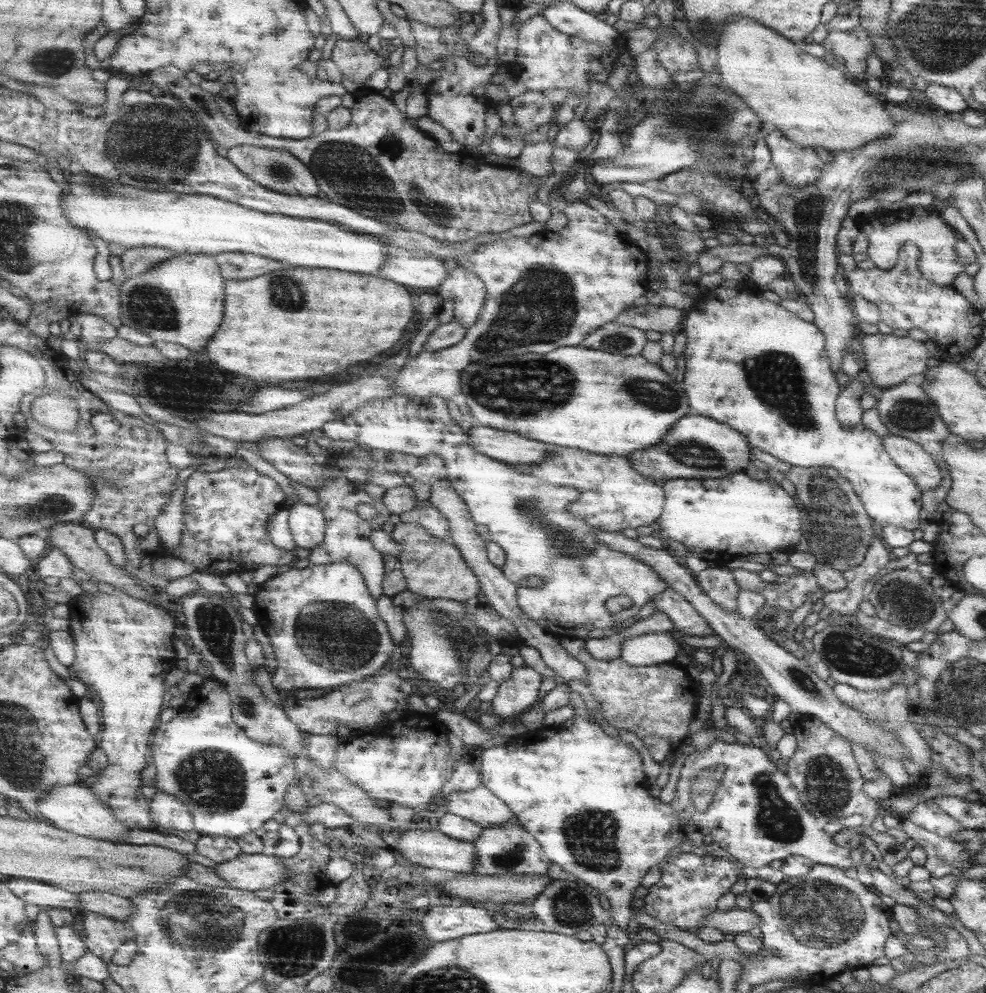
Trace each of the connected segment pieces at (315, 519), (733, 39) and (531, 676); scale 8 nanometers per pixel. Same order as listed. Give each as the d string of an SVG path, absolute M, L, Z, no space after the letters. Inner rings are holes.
M293 504L291 506L291 532L297 548L315 550L323 544L327 534L327 514L319 504Z
M731 18L723 24L719 46L713 48L715 60L713 66L723 78L723 88L729 88L731 94L743 98L747 108L755 112L765 132L781 132L797 146L805 148L823 148L827 152L853 150L865 146L873 138L881 138L891 130L891 120L883 110L883 98L873 98L863 90L861 82L845 80L845 74L829 66L821 58L813 58L803 50L797 50L793 42L779 36L777 32L761 26L751 18Z
M523 666L515 670L511 680L499 688L499 694L491 706L491 714L499 716L501 722L507 722L511 716L523 716L539 698L541 678L543 676L533 668Z

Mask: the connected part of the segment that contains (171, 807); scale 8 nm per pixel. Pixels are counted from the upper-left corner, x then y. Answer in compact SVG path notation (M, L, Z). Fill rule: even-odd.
M157 792L151 800L151 812L155 826L163 828L175 828L183 832L195 830L195 816L191 814L191 808L185 806L185 802L169 792Z

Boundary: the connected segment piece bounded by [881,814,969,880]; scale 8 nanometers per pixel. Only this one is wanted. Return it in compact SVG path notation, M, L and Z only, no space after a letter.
M885 814L881 822L887 828L903 830L917 846L923 848L923 852L927 854L927 860L925 860L923 868L935 880L943 878L945 874L953 874L959 866L965 866L965 860L969 858L961 844L957 844L957 842L953 842L949 838L943 838L939 834L927 832L927 830L923 830L923 828L911 824L911 822L901 820L895 814Z

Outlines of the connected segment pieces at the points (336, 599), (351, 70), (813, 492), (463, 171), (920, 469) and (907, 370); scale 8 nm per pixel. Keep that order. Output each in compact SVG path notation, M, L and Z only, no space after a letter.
M349 562L309 566L303 570L293 568L281 576L275 576L273 580L261 584L261 590L255 594L253 610L259 616L259 624L265 624L267 634L273 640L279 668L271 676L271 684L281 694L291 694L297 688L335 688L359 684L383 670L397 648L397 642L379 612L379 604L367 588L367 578L363 578L363 574Z
M335 38L335 42L337 44L331 60L333 64L337 64L343 78L347 78L349 82L359 82L359 84L369 82L369 76L375 74L377 70L383 70L387 62L383 56L369 50L367 44L359 40Z
M795 468L785 472L785 478L795 486L795 502L807 520L805 550L815 556L815 562L827 562L829 568L843 574L865 560L871 542L871 520L855 494L853 486L833 468Z
M165 66L153 72L153 84L157 88L163 88L165 94L171 92L173 98L181 100L189 110L193 110L199 116L199 124L209 132L209 136L225 146L227 150L237 146L259 146L269 150L291 150L297 158L301 158L319 178L319 188L323 194L329 196L329 200L349 206L355 212L359 210L363 216L375 218L379 222L387 222L391 226L403 226L407 232L423 232L433 238L445 240L445 242L463 242L471 238L479 238L483 234L491 232L509 232L517 226L525 226L535 222L535 216L531 214L531 200L537 198L537 186L529 186L523 182L519 170L515 168L499 168L483 158L469 156L467 152L447 154L439 142L425 136L421 130L415 128L415 122L407 120L403 110L391 102L391 98L383 98L383 94L369 92L365 86L357 92L357 104L351 108L353 120L347 128L329 132L323 130L321 134L315 134L307 140L285 140L285 138L271 138L267 134L257 134L243 130L241 126L235 126L227 120L227 116L217 108L217 100L213 98L213 92L205 92L203 86L195 86L189 82L189 74L175 66Z
M881 436L881 446L885 454L899 466L915 486L923 490L935 490L941 484L941 470L937 468L931 454L923 452L919 444L901 436Z
M871 334L871 336L865 336L859 344L859 352L865 360L865 370L871 378L871 384L877 386L879 390L883 388L893 388L897 384L903 384L903 380L907 376L913 376L913 374L925 374L927 372L927 360L933 358L935 354L927 352L925 348L925 342L917 342L917 340L911 340L909 336L889 336L889 334Z

